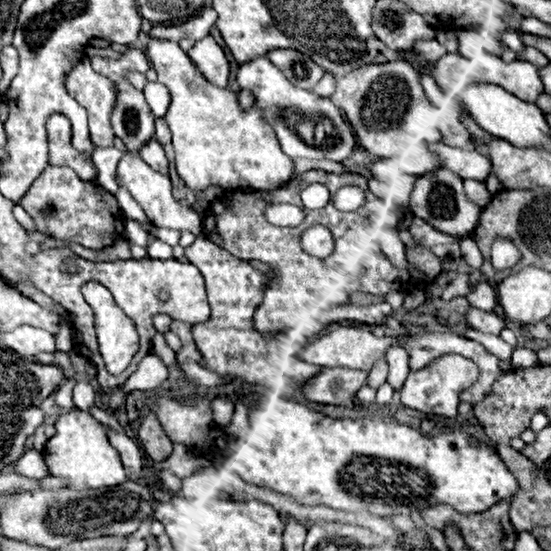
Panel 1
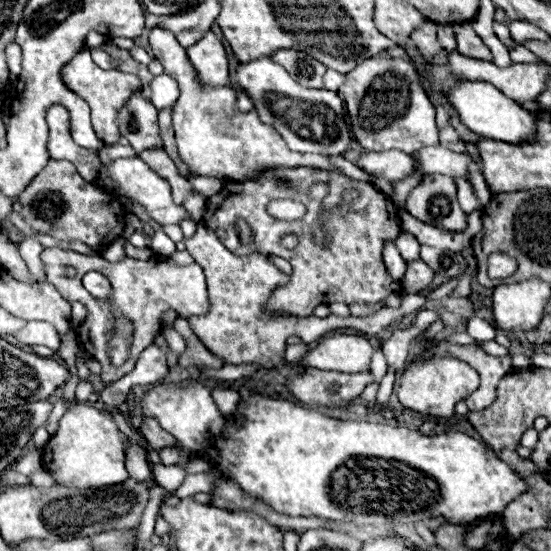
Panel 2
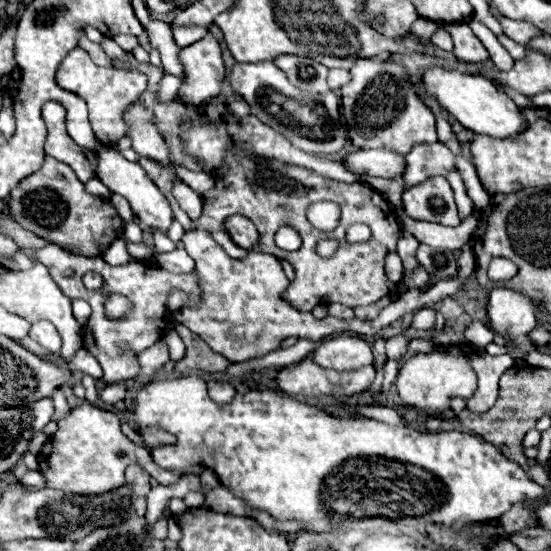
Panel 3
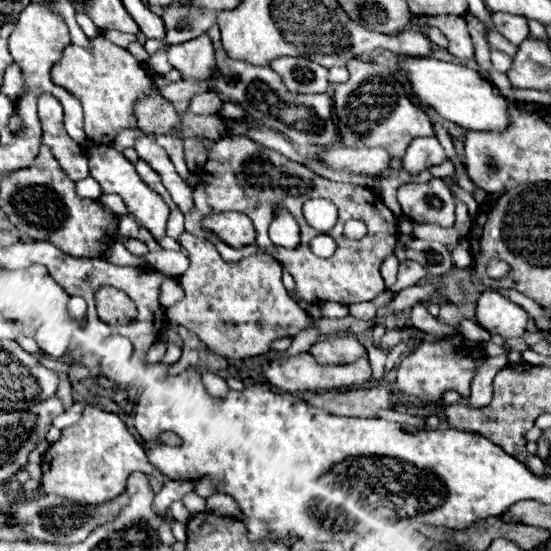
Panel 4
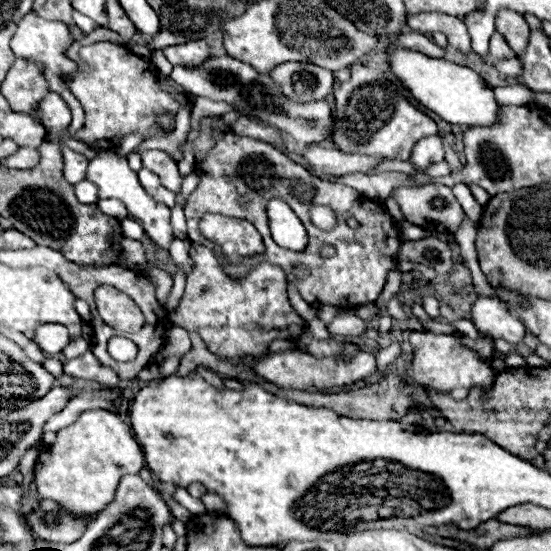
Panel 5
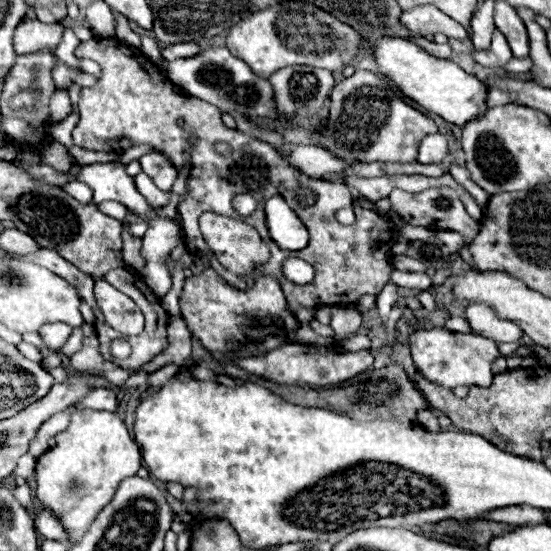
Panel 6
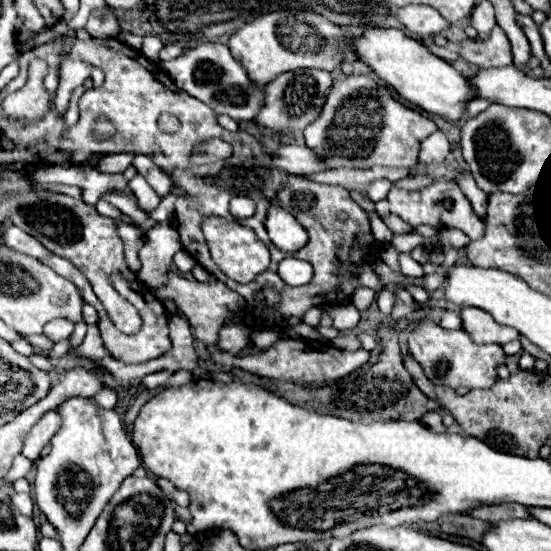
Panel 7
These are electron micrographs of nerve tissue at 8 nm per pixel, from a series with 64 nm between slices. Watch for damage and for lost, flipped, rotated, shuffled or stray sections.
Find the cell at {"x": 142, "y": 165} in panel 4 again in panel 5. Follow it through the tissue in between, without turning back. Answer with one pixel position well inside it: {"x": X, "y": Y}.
{"x": 148, "y": 179}

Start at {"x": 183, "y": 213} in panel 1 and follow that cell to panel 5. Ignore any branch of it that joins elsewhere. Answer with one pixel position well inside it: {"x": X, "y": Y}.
{"x": 115, "y": 180}

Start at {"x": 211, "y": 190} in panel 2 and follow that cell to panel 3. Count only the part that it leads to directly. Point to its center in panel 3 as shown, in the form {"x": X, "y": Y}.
{"x": 199, "y": 182}

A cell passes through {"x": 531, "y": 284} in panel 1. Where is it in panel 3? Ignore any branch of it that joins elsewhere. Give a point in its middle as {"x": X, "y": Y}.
{"x": 511, "y": 313}

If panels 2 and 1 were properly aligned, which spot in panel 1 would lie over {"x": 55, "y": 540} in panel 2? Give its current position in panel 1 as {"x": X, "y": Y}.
{"x": 53, "y": 545}

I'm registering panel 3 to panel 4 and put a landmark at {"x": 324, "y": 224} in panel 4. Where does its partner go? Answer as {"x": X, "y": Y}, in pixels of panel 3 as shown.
{"x": 327, "y": 226}

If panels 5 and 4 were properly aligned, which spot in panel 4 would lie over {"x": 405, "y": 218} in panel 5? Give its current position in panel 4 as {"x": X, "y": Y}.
{"x": 402, "y": 216}

